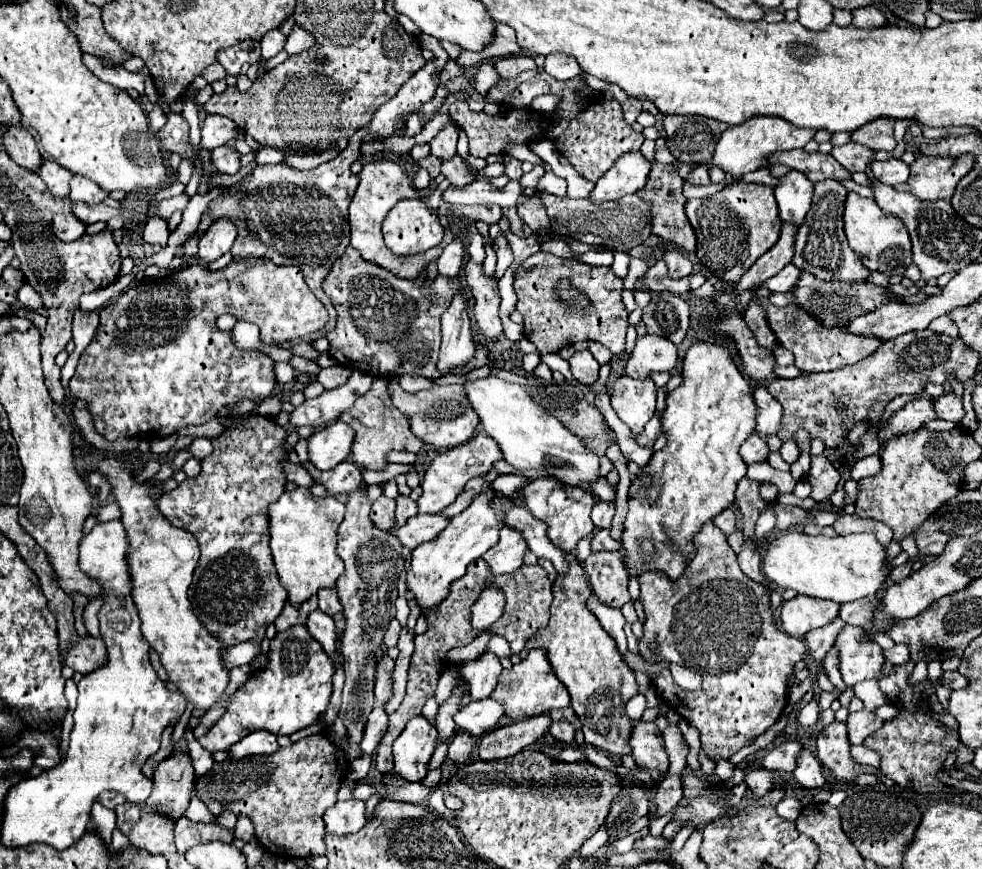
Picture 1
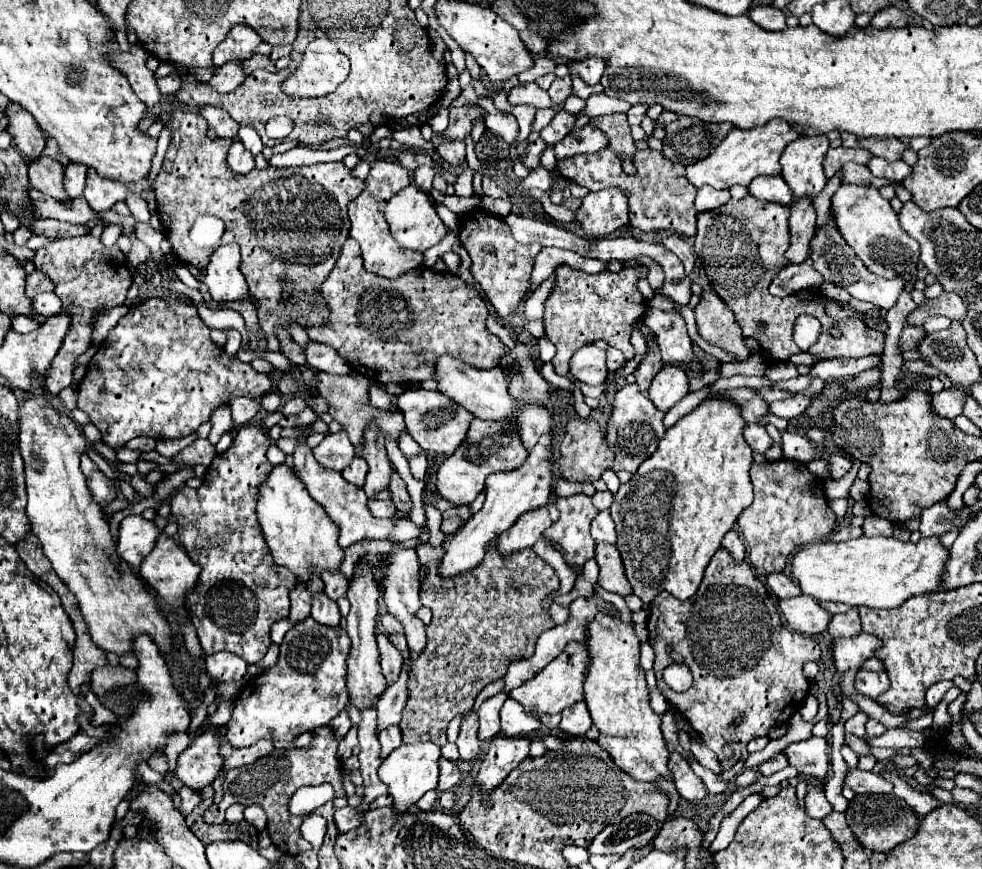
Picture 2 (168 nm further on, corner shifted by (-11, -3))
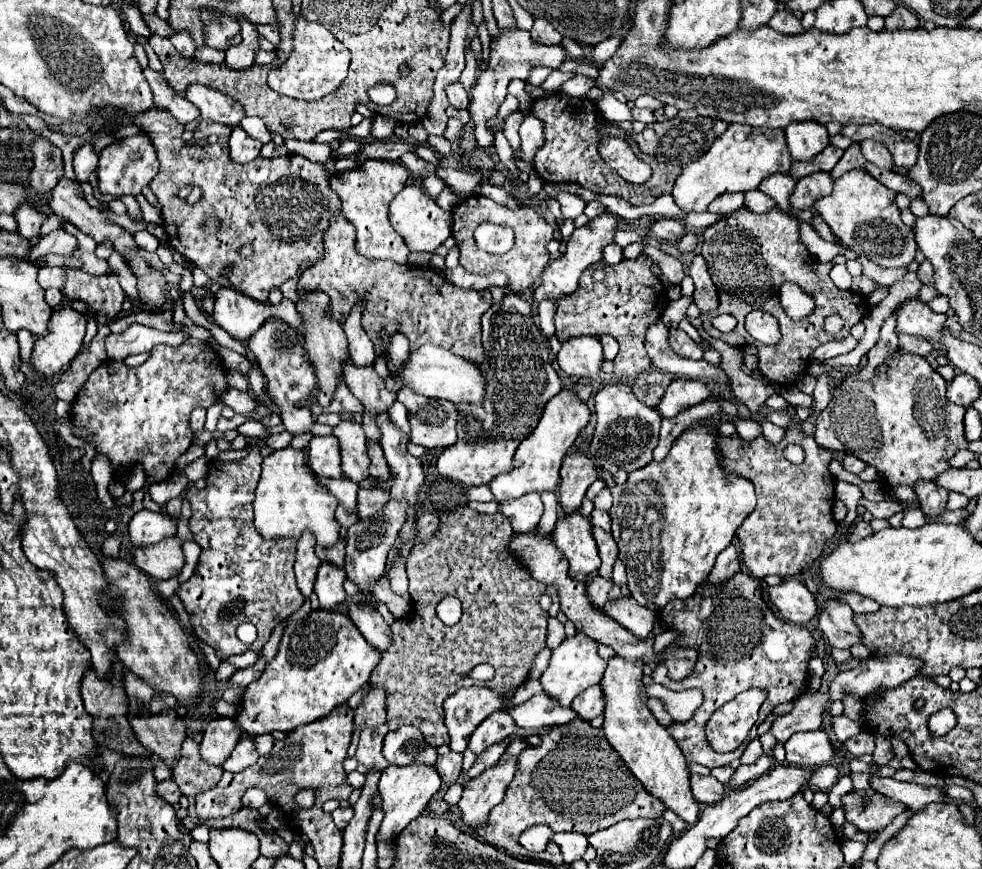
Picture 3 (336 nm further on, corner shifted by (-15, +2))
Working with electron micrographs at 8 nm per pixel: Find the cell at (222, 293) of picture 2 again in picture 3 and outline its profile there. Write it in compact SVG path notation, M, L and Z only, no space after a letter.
M222 287L216 291L214 305L214 321L226 329L234 339L248 339L254 331L258 331L266 319L270 319L268 305L246 299L246 295Z

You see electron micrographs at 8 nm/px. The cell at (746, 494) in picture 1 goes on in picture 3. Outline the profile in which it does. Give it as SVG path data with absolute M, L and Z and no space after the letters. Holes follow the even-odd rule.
M796 427L788 429L784 439L776 445L768 443L764 437L758 437L750 441L750 447L744 447L744 441L738 435L732 435L718 437L718 447L726 455L724 467L752 479L758 495L758 505L744 519L736 533L744 567L756 579L764 579L766 575L798 575L820 557L826 541L832 539L838 529L838 523L832 517L834 479L826 467L834 457L832 451L818 447L814 437L804 435ZM788 443L796 443L804 449L804 463L794 465L784 457Z

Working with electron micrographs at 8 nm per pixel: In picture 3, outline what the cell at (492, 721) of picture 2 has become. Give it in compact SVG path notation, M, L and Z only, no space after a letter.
M498 709L490 717L486 717L484 723L480 723L480 727L472 733L468 747L478 755L488 745L494 745L494 743L504 741L514 731L516 731L516 723L512 721L512 717L504 709Z

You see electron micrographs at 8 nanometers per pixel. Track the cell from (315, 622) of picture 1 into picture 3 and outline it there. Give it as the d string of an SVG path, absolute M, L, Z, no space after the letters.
M320 565L318 569L318 579L314 585L314 593L320 599L320 609L332 611L340 603L344 603L346 593L344 593L344 569L332 569L330 565Z

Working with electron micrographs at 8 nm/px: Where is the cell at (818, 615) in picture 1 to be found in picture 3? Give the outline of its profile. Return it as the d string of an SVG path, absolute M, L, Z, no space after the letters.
M784 579L778 587L768 587L770 601L780 609L782 619L794 625L808 625L818 615L818 603L798 579Z

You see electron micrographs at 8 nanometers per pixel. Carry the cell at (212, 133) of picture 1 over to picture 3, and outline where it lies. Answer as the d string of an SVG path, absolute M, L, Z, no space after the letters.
M190 85L186 89L186 99L200 109L202 119L210 119L228 127L240 125L242 117L246 115L238 101L220 91L212 91L206 85Z

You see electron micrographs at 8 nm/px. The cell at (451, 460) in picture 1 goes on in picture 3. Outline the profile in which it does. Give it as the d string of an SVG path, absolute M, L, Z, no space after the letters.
M504 295L502 305L492 305L482 317L482 341L486 361L480 365L484 369L484 377L488 381L488 399L484 401L482 409L478 405L456 405L460 413L458 421L458 441L444 449L438 457L438 473L444 479L460 481L464 485L488 485L496 473L508 473L512 467L512 457L522 439L526 439L538 425L544 405L560 393L560 377L552 367L550 347L546 347L546 339L542 337L540 329L532 321L532 305L520 295Z

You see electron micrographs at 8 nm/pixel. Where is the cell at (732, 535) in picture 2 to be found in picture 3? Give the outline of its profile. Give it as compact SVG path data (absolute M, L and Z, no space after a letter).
M730 543L718 557L716 557L716 565L712 569L712 573L708 575L710 583L722 583L726 581L728 577L732 577L732 573L740 571L740 557L738 557L738 551L734 547L734 543Z

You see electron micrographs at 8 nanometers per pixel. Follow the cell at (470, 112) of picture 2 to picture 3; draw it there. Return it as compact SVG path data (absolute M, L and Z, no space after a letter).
M460 81L448 85L446 93L448 93L448 99L450 99L450 105L452 105L452 107L456 107L456 109L468 109L470 97L468 97L468 93L464 91L464 87L462 87Z

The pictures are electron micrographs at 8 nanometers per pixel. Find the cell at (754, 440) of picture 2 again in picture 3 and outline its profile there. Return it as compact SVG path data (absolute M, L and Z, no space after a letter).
M738 419L738 421L736 421L736 431L738 431L738 435L740 435L744 441L752 441L752 439L760 437L762 427L760 427L760 423L756 423L754 419Z

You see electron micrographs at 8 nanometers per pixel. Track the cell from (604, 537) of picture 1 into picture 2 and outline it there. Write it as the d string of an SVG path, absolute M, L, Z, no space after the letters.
M600 512L594 520L592 520L592 538L596 542L608 542L614 544L616 542L616 532L614 532L614 522L610 518L610 512Z

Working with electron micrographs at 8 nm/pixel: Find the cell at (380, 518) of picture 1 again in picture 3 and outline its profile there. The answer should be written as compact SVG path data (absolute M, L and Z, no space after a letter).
M360 489L358 493L358 509L360 509L360 517L372 517L376 513L380 513L384 509L384 505L388 503L390 495L386 489Z

